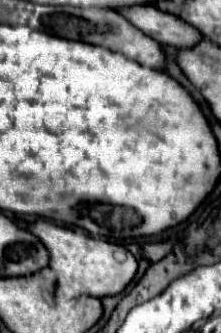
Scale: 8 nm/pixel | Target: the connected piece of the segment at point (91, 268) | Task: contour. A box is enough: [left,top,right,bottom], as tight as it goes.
[29,221,137,299]

